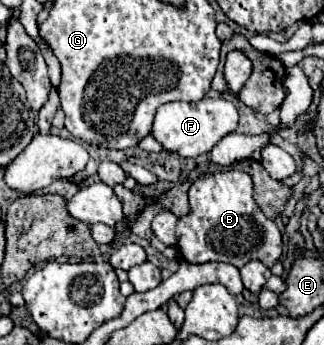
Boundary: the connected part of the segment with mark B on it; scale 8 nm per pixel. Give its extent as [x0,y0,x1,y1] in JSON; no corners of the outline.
[177,171,283,267]

